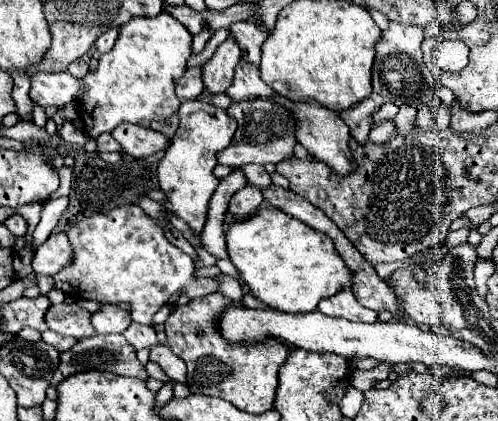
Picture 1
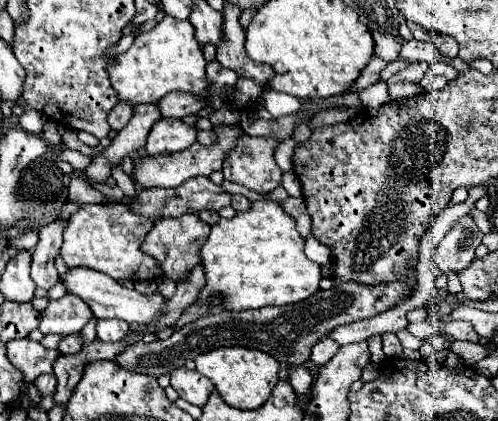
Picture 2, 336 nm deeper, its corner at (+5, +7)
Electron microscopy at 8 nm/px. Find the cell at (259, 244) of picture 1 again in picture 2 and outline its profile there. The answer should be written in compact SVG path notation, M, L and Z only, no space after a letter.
M252 201L248 211L238 211L232 219L220 219L214 223L208 241L200 249L200 255L206 267L206 287L198 297L220 293L224 295L222 307L228 311L260 309L266 305L292 305L304 301L318 291L318 283L322 279L320 265L310 261L302 251L302 235L296 229L296 221L274 201Z

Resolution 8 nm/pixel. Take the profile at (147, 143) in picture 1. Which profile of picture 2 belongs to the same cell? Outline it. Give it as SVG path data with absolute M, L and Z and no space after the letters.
M160 119L150 131L144 151L150 157L162 153L178 153L196 141L196 133L196 127L190 127L180 119Z

